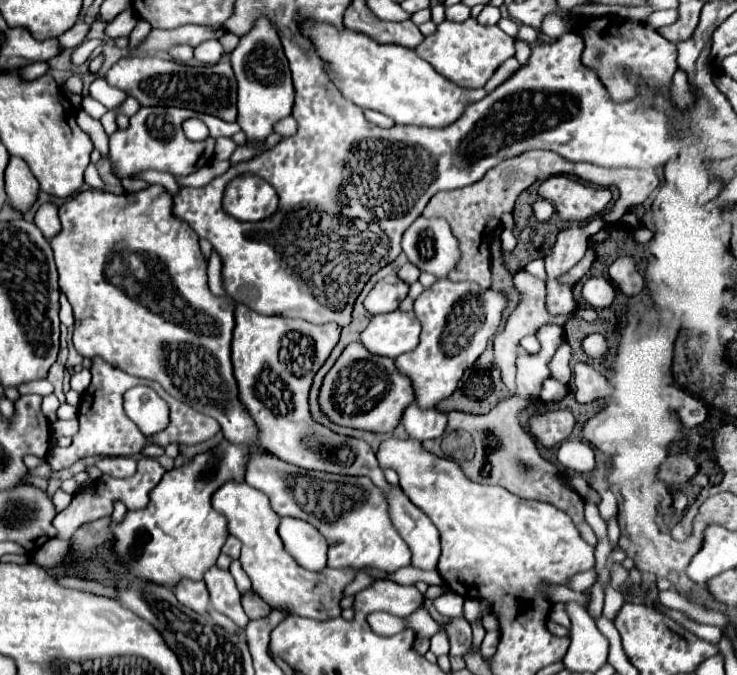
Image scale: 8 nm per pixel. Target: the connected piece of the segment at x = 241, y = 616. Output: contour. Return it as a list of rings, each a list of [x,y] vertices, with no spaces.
[[[211,566],[205,572],[205,582],[211,594],[211,606],[221,614],[229,616],[237,626],[247,626],[249,618],[241,606],[241,594],[235,586],[233,576],[229,570],[221,570],[219,566]]]

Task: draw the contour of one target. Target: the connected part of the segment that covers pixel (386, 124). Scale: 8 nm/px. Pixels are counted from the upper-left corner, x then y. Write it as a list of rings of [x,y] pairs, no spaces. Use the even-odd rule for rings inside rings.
[[[365,110],[365,118],[373,124],[377,124],[377,126],[383,126],[383,128],[391,128],[395,124],[389,116],[385,116],[381,112],[375,112],[375,110]]]

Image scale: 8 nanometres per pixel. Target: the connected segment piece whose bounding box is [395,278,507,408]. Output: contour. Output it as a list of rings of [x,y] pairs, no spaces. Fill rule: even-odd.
[[[441,278],[433,286],[423,290],[423,294],[415,300],[415,314],[423,326],[417,350],[411,350],[409,354],[401,354],[395,358],[399,370],[411,378],[417,394],[415,402],[421,408],[433,408],[437,406],[437,402],[453,394],[463,372],[481,356],[489,338],[497,332],[505,308],[507,298],[503,292],[481,290],[479,286],[475,286],[475,282],[451,282],[447,278]],[[451,310],[453,310],[453,346],[447,346],[443,330]],[[445,346],[453,348],[453,352],[445,352]]]

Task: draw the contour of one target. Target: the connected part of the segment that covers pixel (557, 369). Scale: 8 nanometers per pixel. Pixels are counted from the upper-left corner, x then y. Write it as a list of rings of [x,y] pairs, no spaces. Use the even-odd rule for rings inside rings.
[[[565,340],[552,358],[552,377],[565,385],[571,380],[572,375],[569,358],[571,358],[571,350],[568,342]]]

